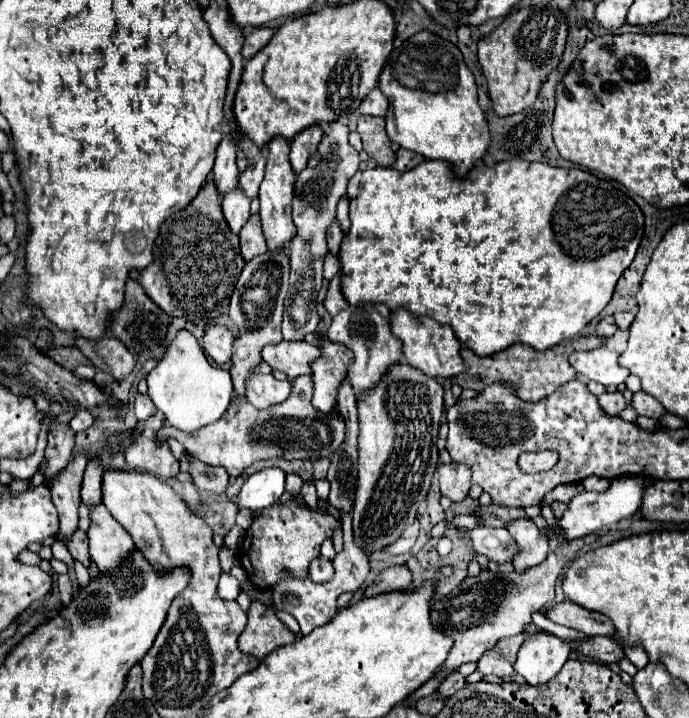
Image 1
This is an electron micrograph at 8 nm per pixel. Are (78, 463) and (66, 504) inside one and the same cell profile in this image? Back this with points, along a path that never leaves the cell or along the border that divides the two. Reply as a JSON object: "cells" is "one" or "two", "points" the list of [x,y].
{"cells":"one","points":[[69,482]]}

